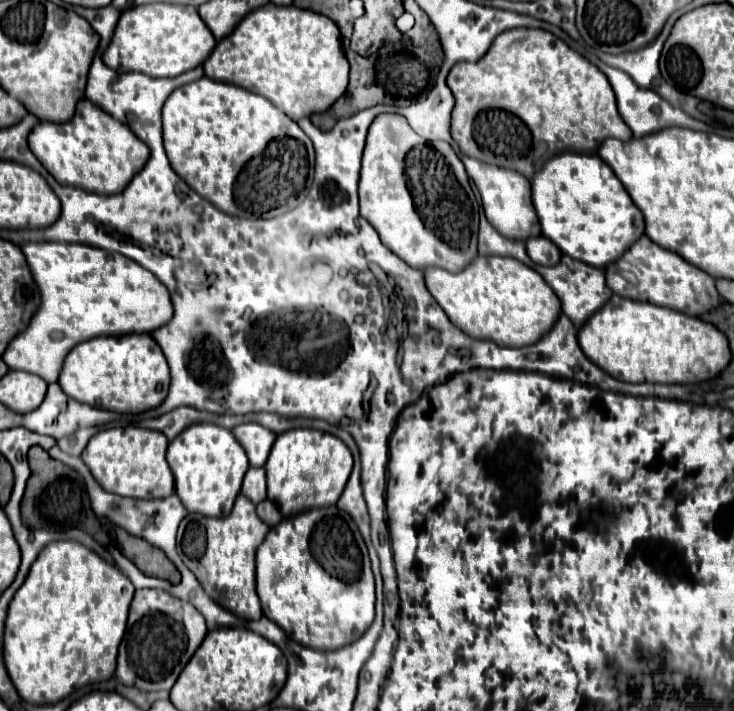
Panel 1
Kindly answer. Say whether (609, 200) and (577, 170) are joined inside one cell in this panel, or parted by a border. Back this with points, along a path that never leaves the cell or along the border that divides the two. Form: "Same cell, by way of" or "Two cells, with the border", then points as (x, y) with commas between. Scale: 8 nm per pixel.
Same cell, by way of (594, 184)

